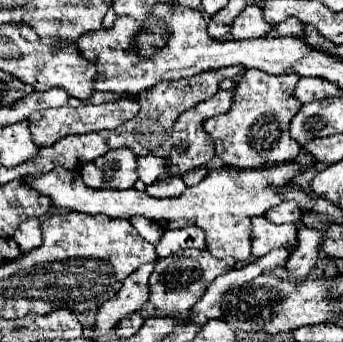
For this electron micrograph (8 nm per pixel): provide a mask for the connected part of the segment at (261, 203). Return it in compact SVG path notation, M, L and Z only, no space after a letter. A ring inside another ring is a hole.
M297 155L293 161L287 161L277 167L267 169L213 169L199 185L187 187L185 193L173 199L155 199L145 191L125 189L125 191L97 191L87 187L81 181L79 171L67 171L57 167L41 177L25 177L33 189L51 197L53 207L69 209L87 215L107 215L113 219L129 219L133 215L143 215L155 223L163 223L163 229L179 229L185 225L197 225L205 231L207 251L217 257L235 257L239 261L249 259L251 255L251 219L265 215L271 207L277 207L283 197L281 189L293 181L305 167L313 167L313 155Z

